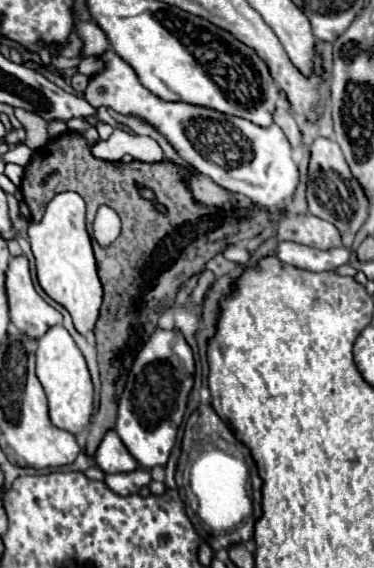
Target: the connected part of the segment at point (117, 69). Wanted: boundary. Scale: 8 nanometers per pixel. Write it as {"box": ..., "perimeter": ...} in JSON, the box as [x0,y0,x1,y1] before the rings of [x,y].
{"box":[86,49,300,209],"perimeter":[[[112,49],[102,59],[106,61],[104,73],[92,77],[86,89],[86,101],[92,107],[110,107],[118,113],[136,113],[148,123],[156,125],[170,141],[182,161],[212,177],[218,185],[240,193],[254,203],[270,209],[282,209],[298,187],[300,171],[292,159],[292,147],[280,127],[256,127],[246,119],[232,115],[220,115],[204,107],[192,107],[188,103],[164,103],[156,99],[138,79],[132,67],[124,63]]]}

